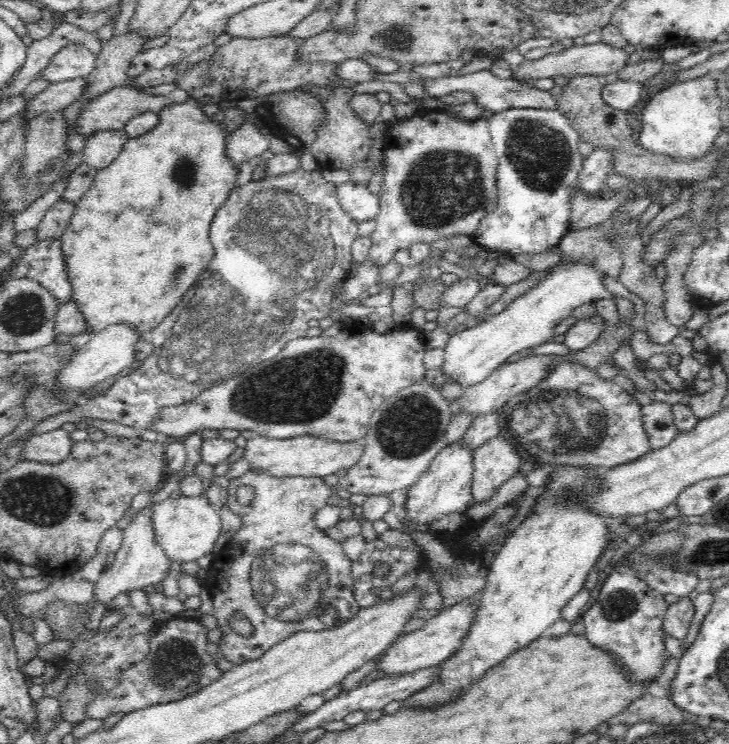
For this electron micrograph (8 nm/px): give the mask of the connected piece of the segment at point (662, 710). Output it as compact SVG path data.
M648 692L636 698L632 704L628 704L627 708L608 721L608 724L610 727L618 724L631 727L638 722L669 726L683 723L698 724L703 721L678 708L668 697L654 697Z

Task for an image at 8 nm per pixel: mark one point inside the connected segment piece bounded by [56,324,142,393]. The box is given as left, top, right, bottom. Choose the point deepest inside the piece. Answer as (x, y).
(95, 364)

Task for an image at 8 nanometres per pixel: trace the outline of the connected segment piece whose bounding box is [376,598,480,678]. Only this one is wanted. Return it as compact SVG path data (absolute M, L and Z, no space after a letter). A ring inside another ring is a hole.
M470 598L465 599L455 606L441 610L437 616L427 620L422 628L398 637L385 651L384 656L380 658L376 674L379 674L380 678L382 676L400 676L400 674L416 672L416 670L430 668L430 666L437 666L444 662L444 659L456 654L456 650L460 650L460 646L464 644L464 638L468 636L467 632L472 626L472 620L476 616L478 606L480 606L480 602L474 604Z

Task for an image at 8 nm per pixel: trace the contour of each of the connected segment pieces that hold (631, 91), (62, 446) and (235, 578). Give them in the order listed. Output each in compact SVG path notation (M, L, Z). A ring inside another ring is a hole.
M617 81L603 86L602 98L606 104L617 110L629 112L643 98L642 82Z
M56 429L44 434L32 435L23 448L23 460L54 464L64 460L72 450L73 440L68 432Z
M249 469L240 477L229 482L227 506L241 516L241 527L227 542L211 563L206 582L208 591L214 601L212 616L217 619L217 628L222 631L222 640L218 645L220 655L234 664L242 664L264 656L270 648L287 640L300 631L321 631L336 629L354 618L361 610L354 597L354 577L351 574L350 560L344 552L341 541L334 540L316 526L313 514L328 500L338 494L339 486L332 487L317 476L282 476L276 478L265 470ZM240 486L252 486L254 499L249 505L240 505L236 501L236 490ZM240 614L252 623L253 633L250 636L240 636L229 627L236 615Z

